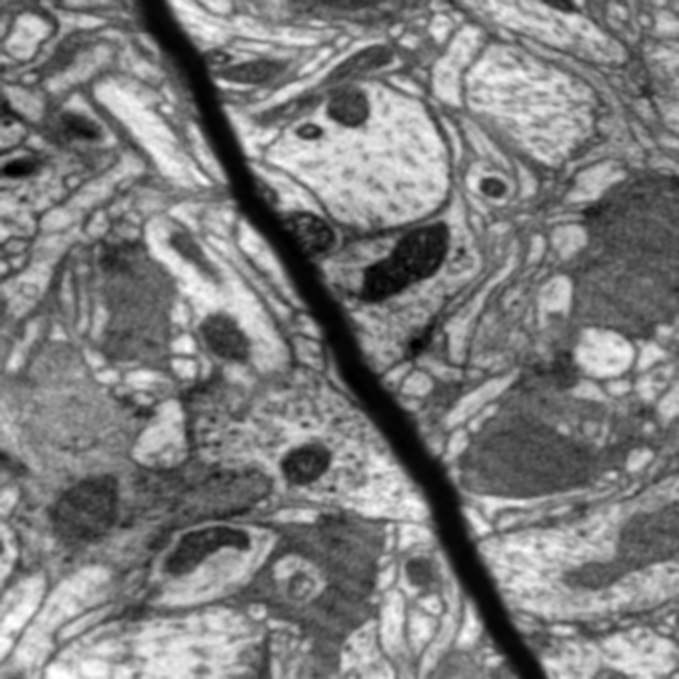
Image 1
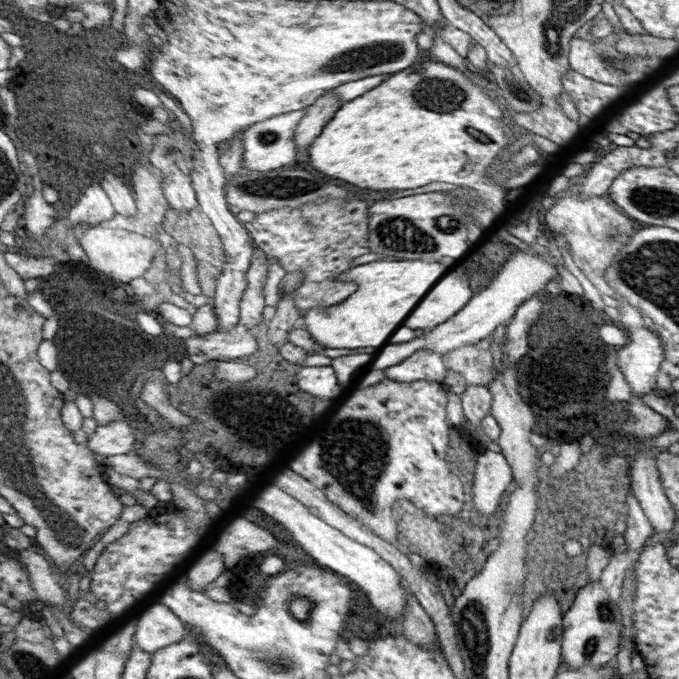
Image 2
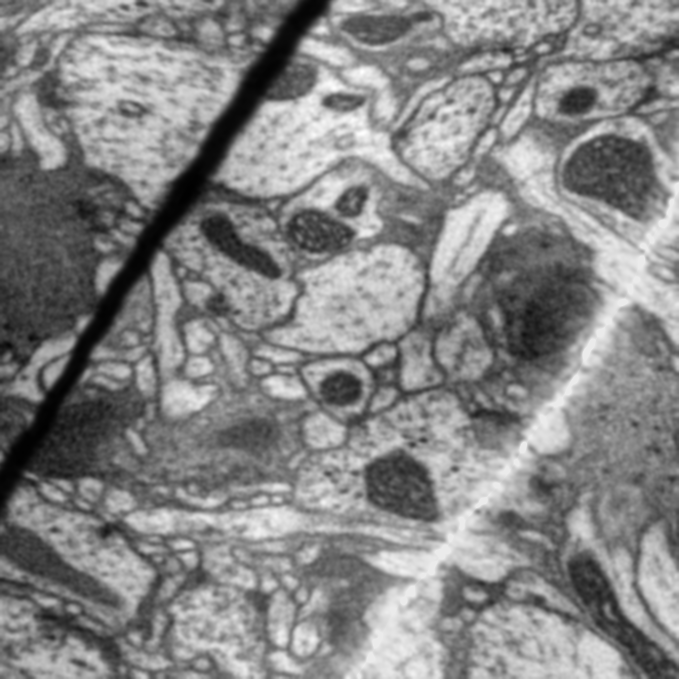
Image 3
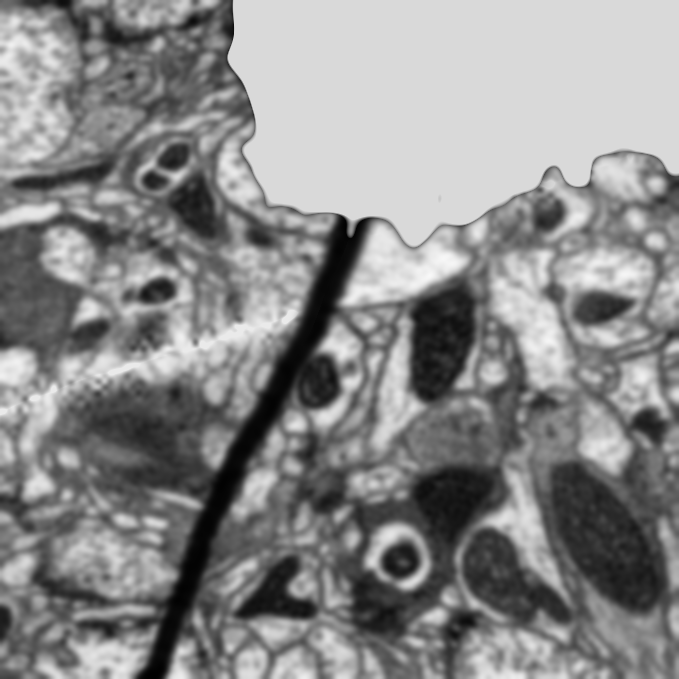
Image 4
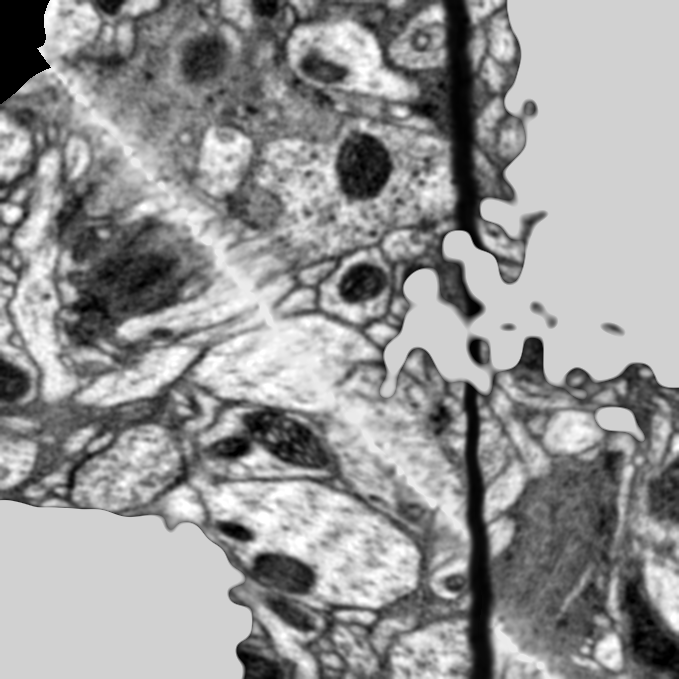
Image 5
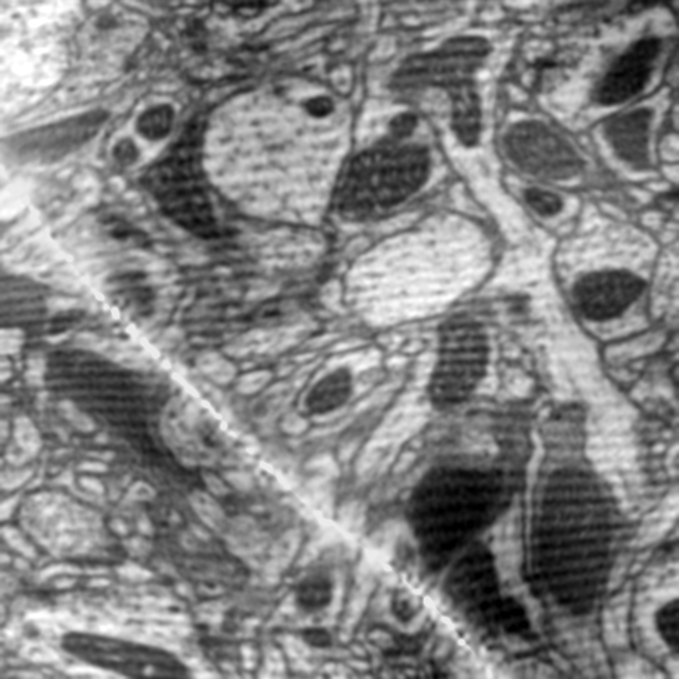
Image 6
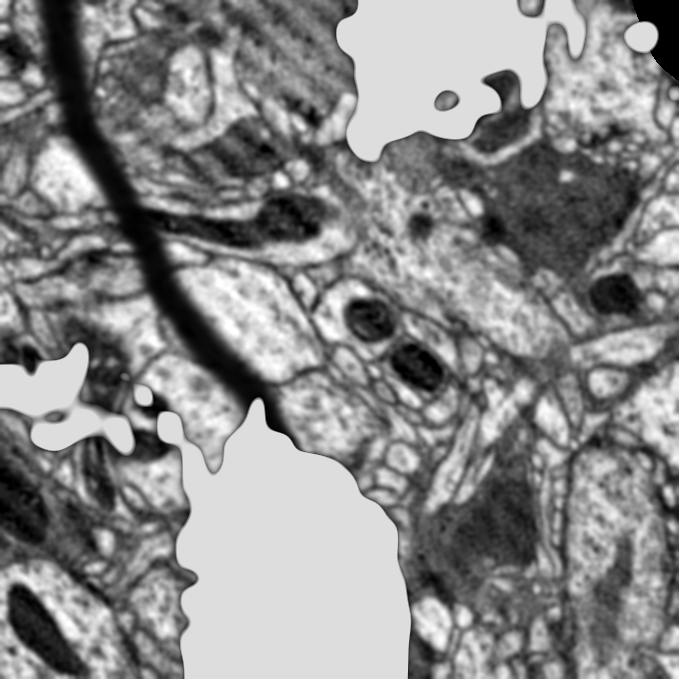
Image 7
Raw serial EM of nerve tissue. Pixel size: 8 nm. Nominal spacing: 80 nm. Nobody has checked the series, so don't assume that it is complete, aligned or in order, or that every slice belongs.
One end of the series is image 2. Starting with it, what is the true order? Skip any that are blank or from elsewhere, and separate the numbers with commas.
2, 3, 5, 1, 7, 4, 6

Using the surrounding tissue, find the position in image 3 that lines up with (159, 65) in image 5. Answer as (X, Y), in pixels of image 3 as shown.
(651, 470)

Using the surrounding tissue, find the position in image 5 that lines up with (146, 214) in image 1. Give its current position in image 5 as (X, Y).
(103, 348)

